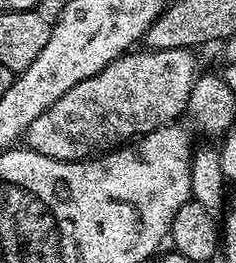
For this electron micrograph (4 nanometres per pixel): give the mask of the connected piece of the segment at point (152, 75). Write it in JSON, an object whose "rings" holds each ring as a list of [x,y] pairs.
{"rings":[[[173,48],[172,50],[136,49],[115,58],[100,74],[81,80],[61,100],[57,100],[33,124],[29,124],[25,135],[25,146],[28,150],[41,152],[62,162],[82,162],[85,158],[110,152],[124,144],[130,143],[136,136],[142,136],[172,125],[188,109],[191,100],[191,89],[197,77],[195,70],[194,49]]]}

